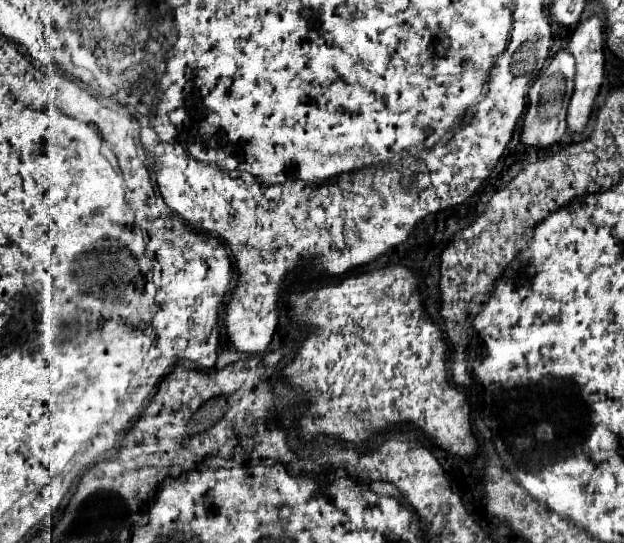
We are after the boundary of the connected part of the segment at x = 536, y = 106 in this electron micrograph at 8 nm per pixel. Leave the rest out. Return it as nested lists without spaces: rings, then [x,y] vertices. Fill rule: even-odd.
[[[558,51],[550,65],[542,71],[542,75],[534,81],[528,91],[528,109],[522,123],[520,141],[526,149],[546,149],[560,141],[566,133],[566,107],[570,103],[574,91],[574,57],[570,51]]]

